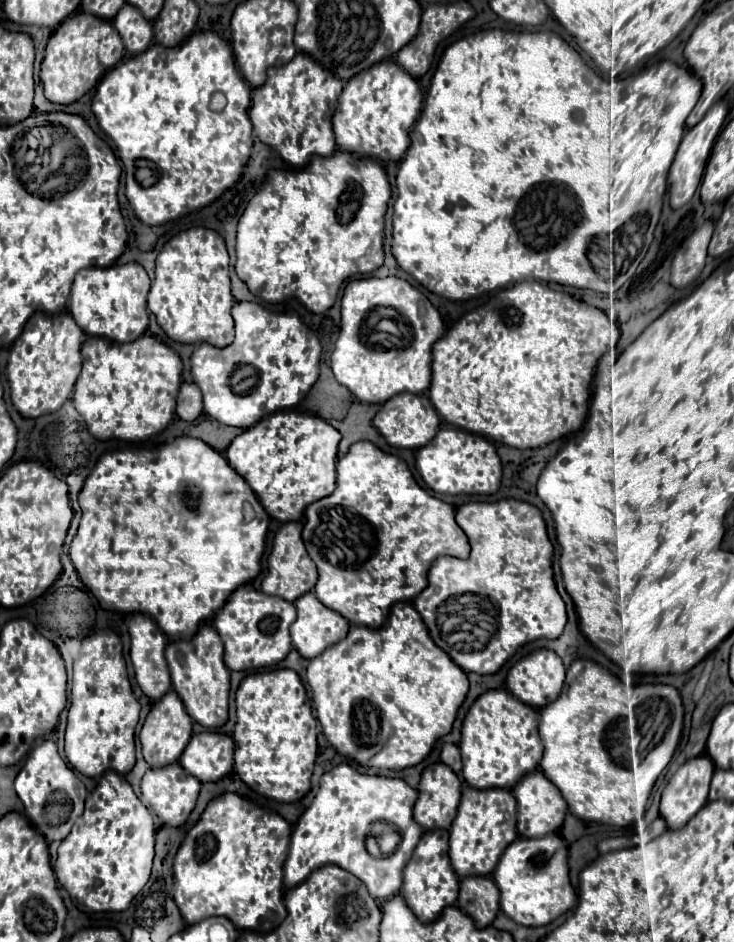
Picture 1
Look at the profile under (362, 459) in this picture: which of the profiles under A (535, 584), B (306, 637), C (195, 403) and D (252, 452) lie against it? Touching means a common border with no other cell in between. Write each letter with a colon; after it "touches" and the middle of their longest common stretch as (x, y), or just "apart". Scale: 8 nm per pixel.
A: touches (448, 555)
B: touches (330, 608)
C: apart
D: touches (327, 494)

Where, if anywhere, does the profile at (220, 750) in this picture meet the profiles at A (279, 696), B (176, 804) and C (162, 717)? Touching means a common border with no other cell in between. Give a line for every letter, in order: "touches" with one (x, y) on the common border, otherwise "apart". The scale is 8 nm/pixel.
A: touches (233, 752)
B: touches (189, 772)
C: touches (184, 747)

